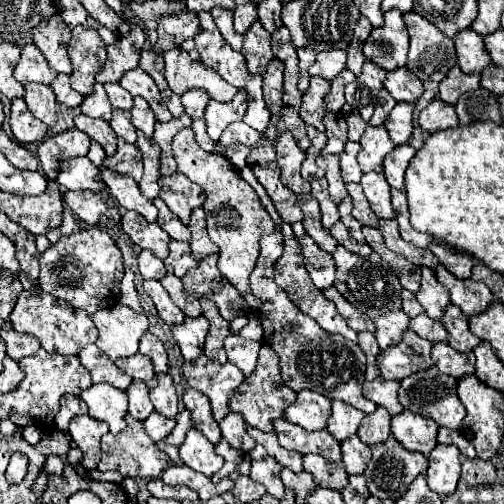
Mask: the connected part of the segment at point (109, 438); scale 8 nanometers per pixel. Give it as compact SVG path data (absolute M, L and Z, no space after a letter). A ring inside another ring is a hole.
M130 415L124 417L126 419L126 429L118 435L112 435L112 433L106 433L102 437L102 457L100 457L100 463L98 463L98 471L118 471L124 479L132 477L132 479L156 479L162 475L164 469L170 467L170 459L168 455L164 455L164 451L160 451L154 441L146 435L144 427L140 421L132 419Z

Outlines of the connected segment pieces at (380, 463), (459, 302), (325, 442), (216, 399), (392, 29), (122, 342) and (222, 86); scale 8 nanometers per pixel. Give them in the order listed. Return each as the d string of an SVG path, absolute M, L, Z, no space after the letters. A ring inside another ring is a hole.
M394 437L370 445L372 459L364 471L368 491L380 499L400 499L410 483L426 471L428 459L422 453L404 451Z
M438 263L436 265L436 277L440 283L444 283L450 291L450 303L460 307L468 317L482 313L492 303L492 291L486 287L484 281L472 281L472 279L456 279L448 269Z
M276 419L274 431L278 433L278 441L284 449L294 449L302 455L316 453L316 455L322 455L328 461L342 461L340 443L326 429L308 433L302 427L288 423L286 419Z
M200 355L198 359L182 365L184 379L190 387L202 391L210 399L212 417L216 421L224 419L228 409L228 399L232 397L234 389L244 381L244 373L232 365L232 363L212 363L206 355Z
M386 11L382 27L370 31L364 43L364 57L378 67L392 71L408 61L408 33L400 11Z
M124 305L100 309L92 315L92 321L98 327L96 345L114 361L134 355L142 333L148 329L148 317Z
M172 49L164 53L164 77L168 87L182 95L190 89L204 89L210 99L228 103L236 95L236 87L226 83L216 71L206 67L202 61L192 61L190 55L182 49Z

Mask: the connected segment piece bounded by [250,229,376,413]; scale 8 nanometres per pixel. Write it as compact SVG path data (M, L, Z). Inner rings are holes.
M276 229L272 235L260 239L260 255L250 275L250 289L258 299L262 299L262 309L258 311L258 317L264 329L264 341L280 355L280 373L284 383L296 393L302 389L310 389L330 399L340 399L364 413L376 411L376 405L362 395L366 357L360 351L358 343L320 329L314 319L308 319L298 307L294 307L288 295L280 287L276 287L272 271L280 255L282 233L280 229Z

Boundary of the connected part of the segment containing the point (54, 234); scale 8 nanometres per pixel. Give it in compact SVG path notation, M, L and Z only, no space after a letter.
M66 209L64 211L64 219L62 219L62 225L58 227L58 229L54 229L54 231L50 231L46 237L50 239L50 243L54 245L60 237L68 237L68 235L72 235L72 233L78 233L80 231L80 225L78 225L78 219Z

